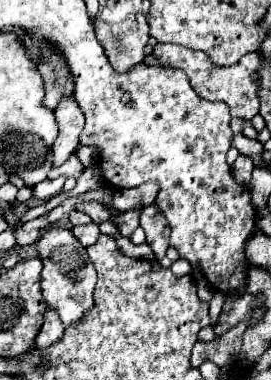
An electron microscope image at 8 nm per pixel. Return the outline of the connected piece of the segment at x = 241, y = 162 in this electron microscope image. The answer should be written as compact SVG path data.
M238 155L234 167L232 167L232 173L234 173L234 179L242 185L248 185L250 179L252 179L252 169L254 169L254 163L248 155Z

